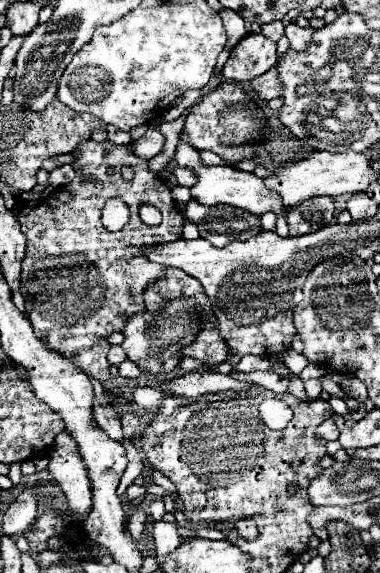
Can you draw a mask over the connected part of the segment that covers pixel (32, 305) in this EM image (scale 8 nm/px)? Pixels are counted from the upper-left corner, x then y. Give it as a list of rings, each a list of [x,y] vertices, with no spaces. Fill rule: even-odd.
[[[86,139],[82,145],[78,145],[74,151],[74,171],[76,179],[70,181],[68,185],[56,187],[50,195],[46,195],[40,205],[32,207],[28,215],[20,215],[18,223],[22,227],[22,233],[26,235],[26,255],[22,259],[22,277],[20,277],[20,291],[26,299],[26,313],[28,319],[34,327],[34,333],[38,339],[42,339],[52,351],[58,351],[60,355],[68,357],[80,371],[86,375],[96,377],[98,381],[110,379],[110,363],[106,359],[110,343],[108,335],[114,331],[120,331],[122,325],[134,315],[144,309],[144,291],[150,283],[160,277],[166,267],[152,263],[148,257],[144,257],[144,249],[150,245],[158,243],[170,243],[182,237],[182,227],[184,227],[184,215],[178,211],[170,187],[164,183],[164,179],[148,169],[148,159],[138,157],[130,145],[114,145],[112,141],[94,141]],[[132,165],[134,167],[134,179],[124,181],[120,177],[120,167]],[[84,177],[94,177],[96,183],[88,183]],[[120,197],[128,207],[130,207],[130,221],[122,231],[110,233],[102,225],[102,209],[108,199]],[[140,205],[154,205],[162,213],[162,223],[158,227],[144,225],[138,209]]]

